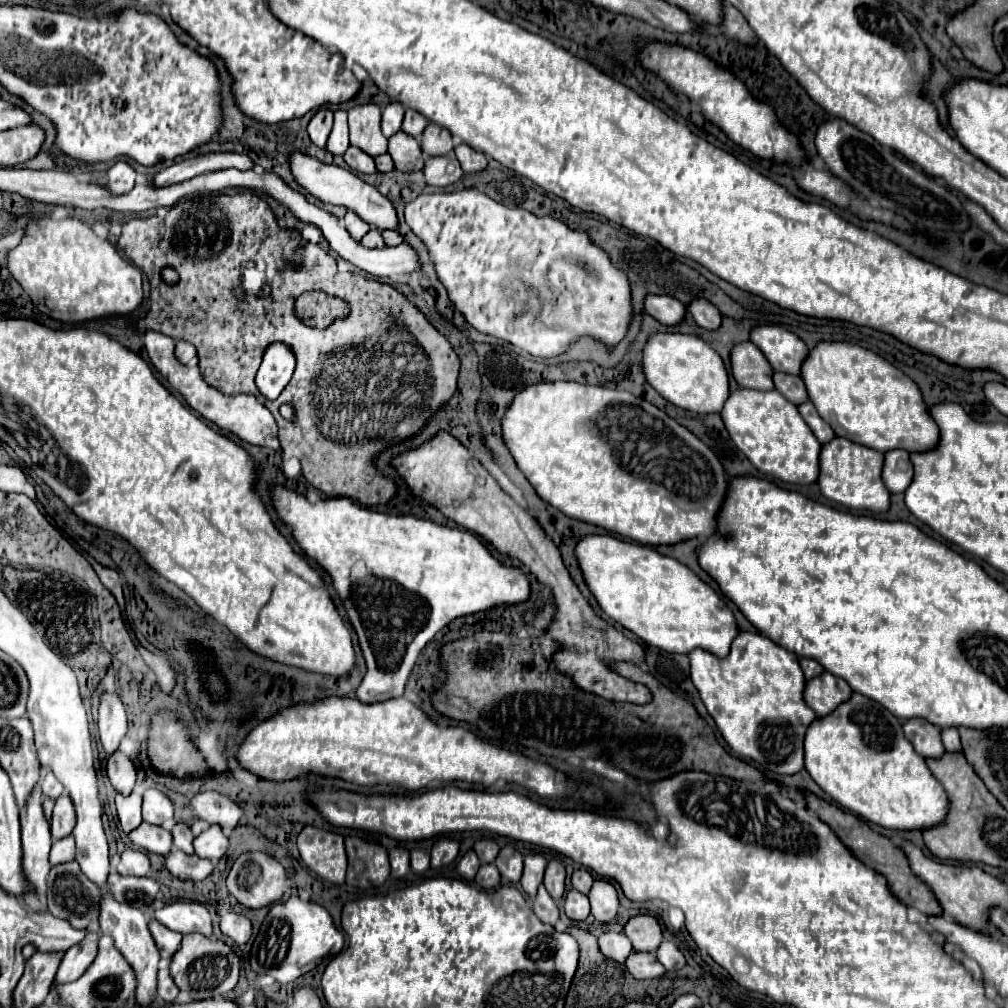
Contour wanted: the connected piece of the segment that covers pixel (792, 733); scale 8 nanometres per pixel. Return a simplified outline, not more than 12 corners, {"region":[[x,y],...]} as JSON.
{"region":[[739,631],[693,649],[723,739],[767,771],[803,769],[817,713],[795,653]]}

